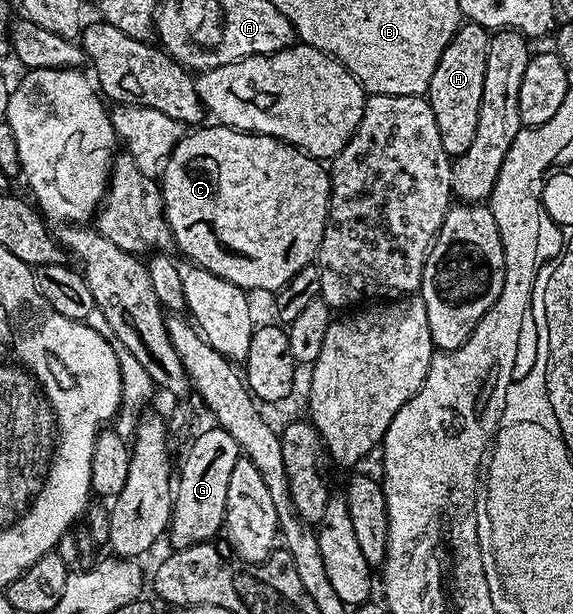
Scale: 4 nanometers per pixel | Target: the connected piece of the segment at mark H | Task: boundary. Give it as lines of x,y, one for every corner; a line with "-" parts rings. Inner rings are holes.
466,23
450,40
448,47
440,55
440,63
436,63
436,71
432,71
432,83
428,90
428,100
432,107
432,115
436,115
436,128
440,130
440,143
444,143
444,151
451,159
456,159
472,147
472,139
476,139
476,125
480,123
480,99
484,95
484,63
488,63
490,54
490,33
481,25

